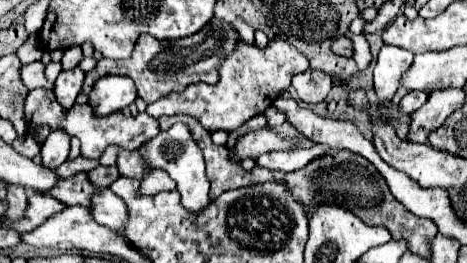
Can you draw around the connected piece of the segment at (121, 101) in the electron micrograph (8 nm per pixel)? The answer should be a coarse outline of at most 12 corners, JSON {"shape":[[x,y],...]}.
{"shape":[[129,76],[99,78],[89,94],[95,116],[135,102]]}

